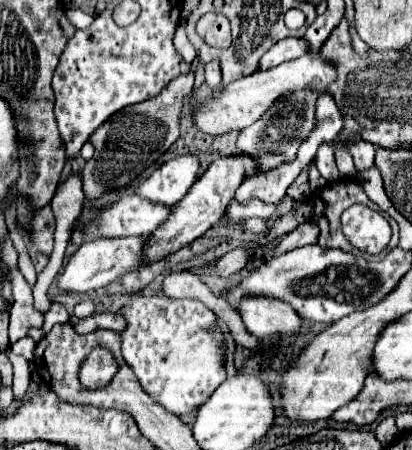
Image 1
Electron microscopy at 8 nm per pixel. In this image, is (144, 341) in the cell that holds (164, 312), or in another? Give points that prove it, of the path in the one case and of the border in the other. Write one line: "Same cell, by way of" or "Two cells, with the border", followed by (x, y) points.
Same cell, by way of (156, 328)

